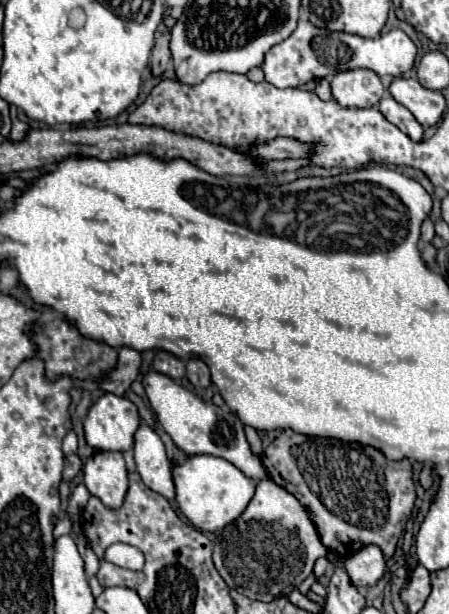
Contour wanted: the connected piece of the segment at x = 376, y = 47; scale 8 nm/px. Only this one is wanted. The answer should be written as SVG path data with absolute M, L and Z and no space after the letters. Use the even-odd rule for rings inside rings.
M300 19L298 27L292 31L292 35L274 45L262 63L266 81L276 85L278 89L286 87L304 87L308 81L314 79L326 79L334 77L338 71L348 69L370 69L380 77L400 77L402 73L410 71L414 67L418 55L416 43L402 31L394 29L386 35L380 35L376 39L366 39L360 35L346 35L328 31L326 27L316 27L308 19Z

